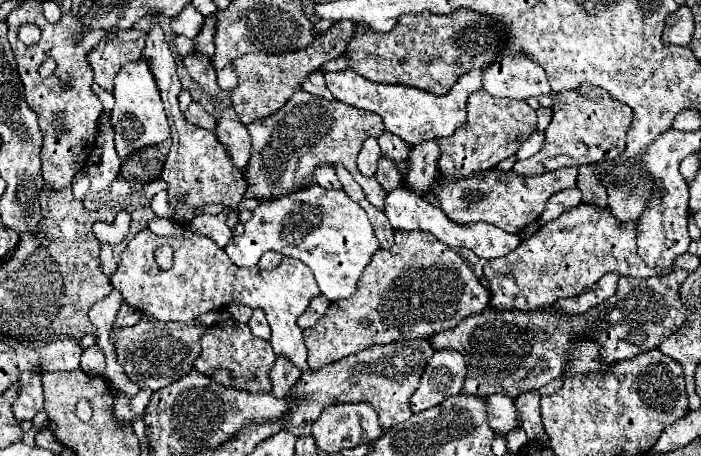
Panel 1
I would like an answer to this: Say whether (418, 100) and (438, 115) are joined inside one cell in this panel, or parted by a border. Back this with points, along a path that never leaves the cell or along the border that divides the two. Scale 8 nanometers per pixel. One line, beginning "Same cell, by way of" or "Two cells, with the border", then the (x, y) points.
Same cell, by way of (428, 108)

